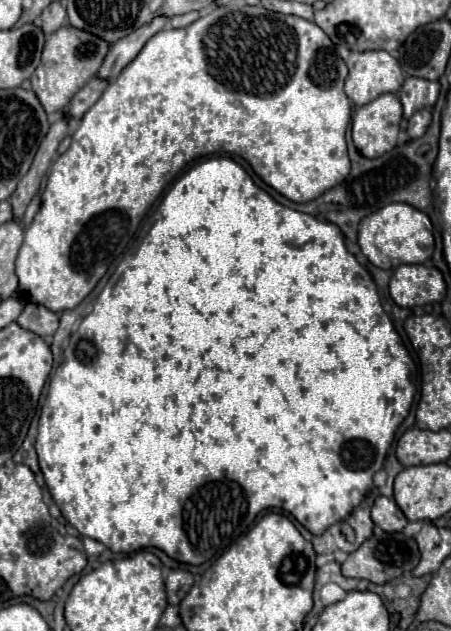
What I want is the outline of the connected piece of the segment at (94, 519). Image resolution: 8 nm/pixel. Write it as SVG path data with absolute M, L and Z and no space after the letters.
M228 156L208 158L208 160L192 166L184 176L180 176L176 180L176 184L166 192L166 196L162 198L162 202L158 204L158 208L144 220L144 224L140 228L140 234L138 234L136 250L130 252L130 254L126 254L122 258L122 262L116 266L114 274L110 276L108 284L104 286L104 290L96 298L92 312L80 322L78 330L70 336L70 342L68 342L68 346L64 350L64 360L56 368L56 374L50 378L48 398L46 398L46 404L42 408L42 416L40 416L38 438L36 438L36 452L38 452L38 460L40 460L40 470L44 472L44 480L46 480L48 488L50 488L50 494L52 494L54 502L58 504L60 512L64 514L64 518L82 536L88 536L88 538L94 538L94 540L102 542L112 552L124 552L124 554L128 554L128 552L136 552L136 550L154 546L154 548L164 550L170 558L174 558L178 562L184 562L184 564L204 564L204 562L220 556L230 544L234 544L236 540L240 540L248 532L248 528L252 526L254 518L262 510L266 510L266 508L280 508L280 506L284 510L288 510L312 534L320 534L330 524L334 524L340 518L348 516L348 512L354 506L358 506L362 502L362 496L366 496L368 490L372 488L372 476L382 468L384 458L386 458L386 450L388 450L388 446L394 440L394 432L402 424L402 420L408 416L408 410L410 410L410 404L412 404L412 398L414 398L414 384L410 380L414 368L416 368L414 360L410 358L408 350L400 344L400 336L396 334L390 316L384 312L384 308L380 304L378 290L376 290L376 284L374 284L372 276L346 250L344 236L342 236L340 228L336 224L322 222L322 220L310 216L310 214L304 214L304 212L298 212L298 210L292 210L288 206L278 204L268 192L264 192L262 188L258 188L254 184L252 176L238 162L234 162L232 158L228 158Z

